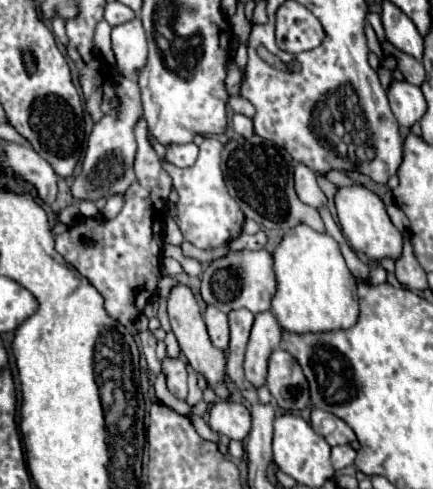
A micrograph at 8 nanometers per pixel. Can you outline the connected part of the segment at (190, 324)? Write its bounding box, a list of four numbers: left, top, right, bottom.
[168,283,230,397]

